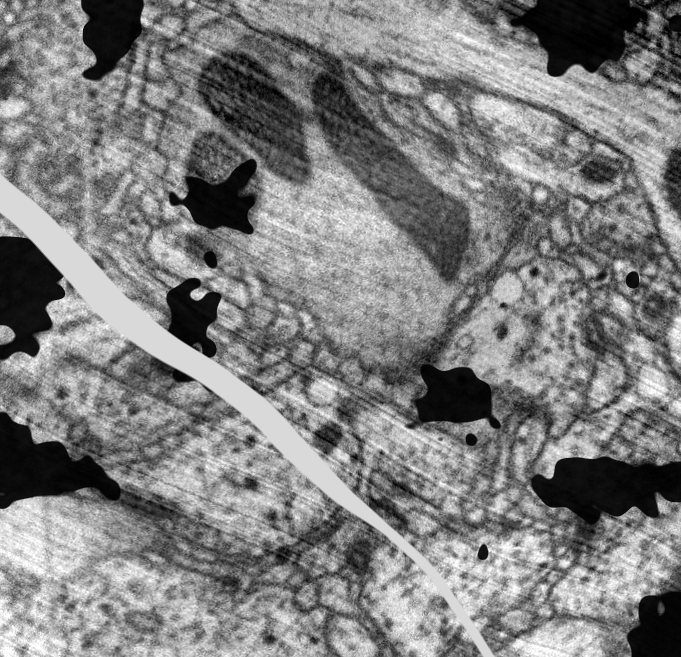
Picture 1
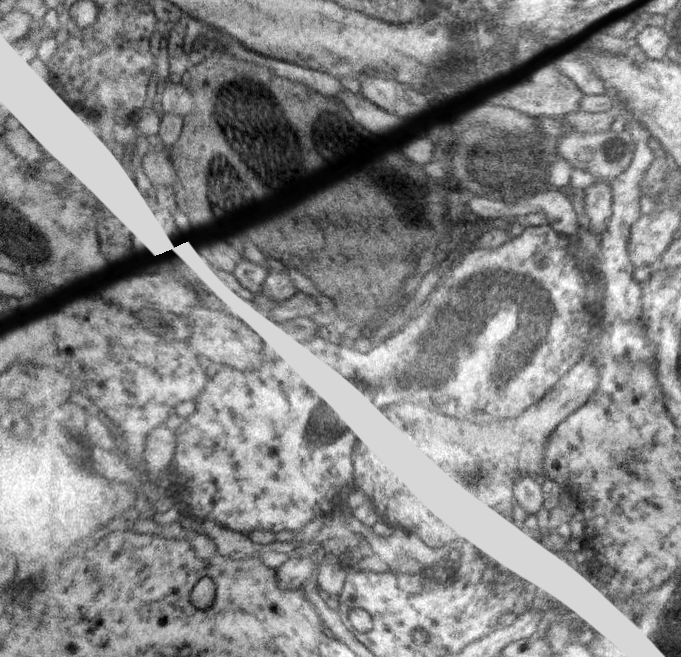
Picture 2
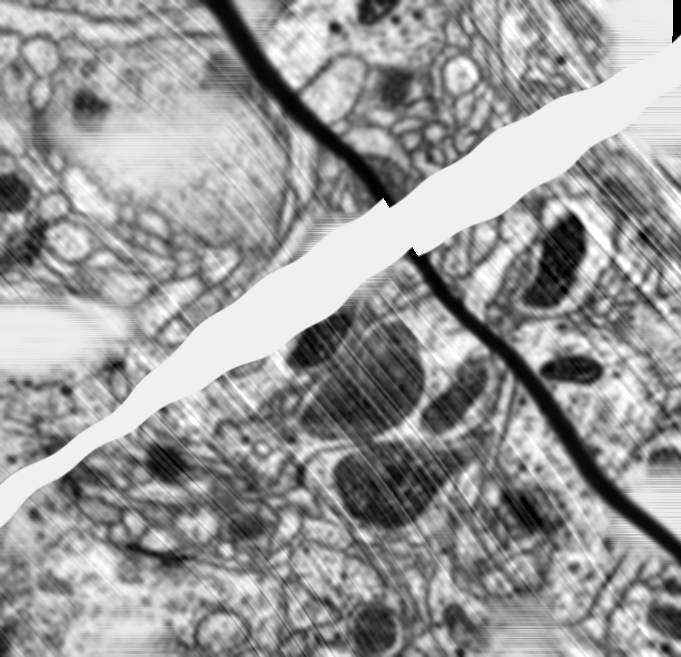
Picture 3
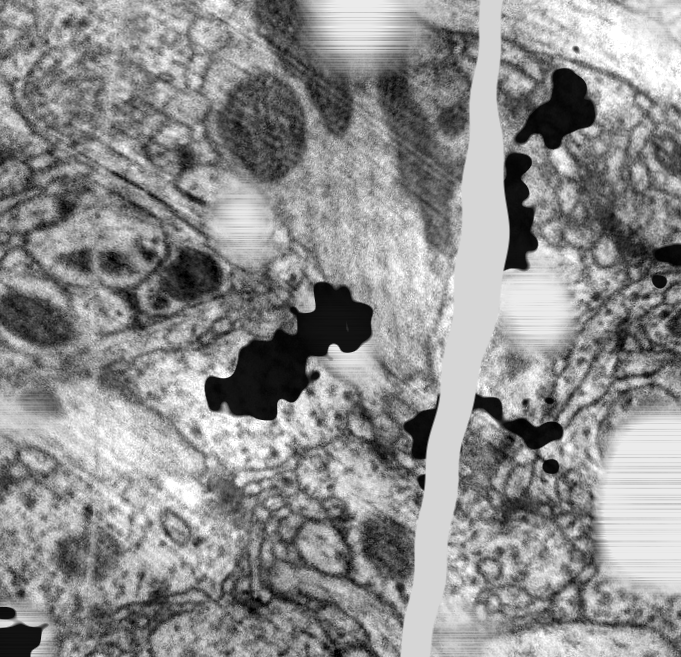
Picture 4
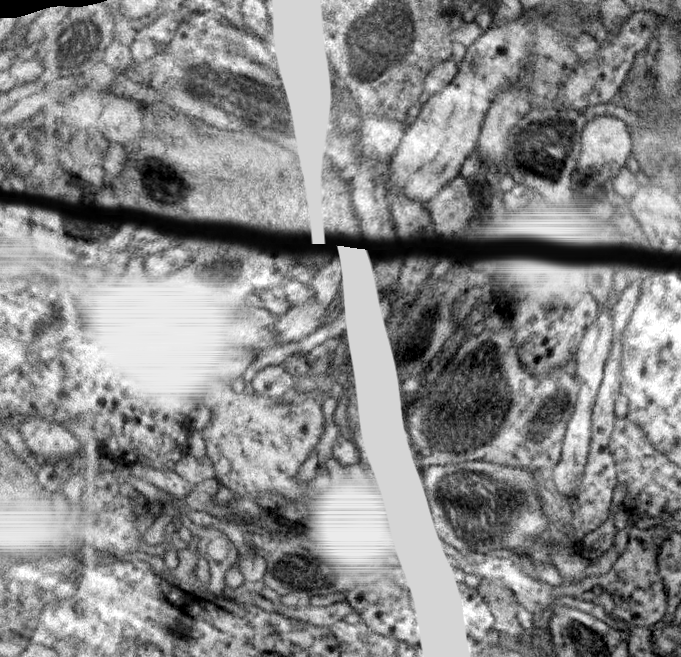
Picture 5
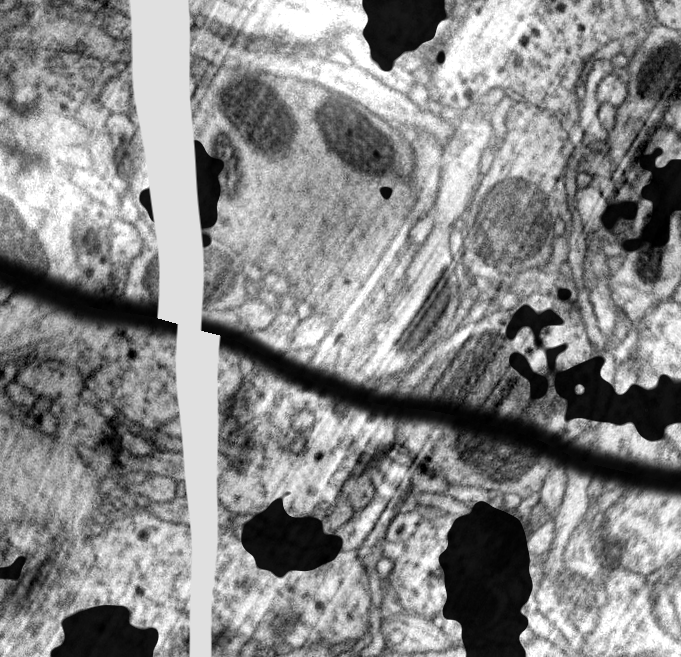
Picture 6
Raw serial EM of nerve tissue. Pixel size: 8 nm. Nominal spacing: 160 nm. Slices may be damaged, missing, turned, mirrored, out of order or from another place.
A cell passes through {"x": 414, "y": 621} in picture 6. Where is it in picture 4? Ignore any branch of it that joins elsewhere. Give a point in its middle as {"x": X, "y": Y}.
{"x": 323, "y": 548}

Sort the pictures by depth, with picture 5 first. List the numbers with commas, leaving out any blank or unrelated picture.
5, 3, 6, 2, 1, 4

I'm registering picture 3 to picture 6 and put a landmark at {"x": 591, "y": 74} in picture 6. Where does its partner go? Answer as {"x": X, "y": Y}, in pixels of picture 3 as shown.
{"x": 453, "y": 54}

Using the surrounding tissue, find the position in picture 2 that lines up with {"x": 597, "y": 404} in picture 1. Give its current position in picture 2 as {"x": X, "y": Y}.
{"x": 585, "y": 398}

